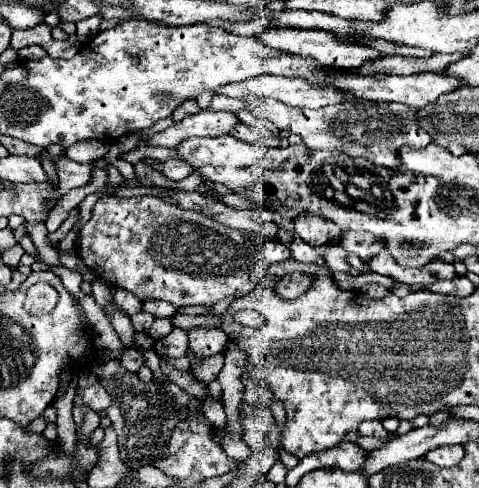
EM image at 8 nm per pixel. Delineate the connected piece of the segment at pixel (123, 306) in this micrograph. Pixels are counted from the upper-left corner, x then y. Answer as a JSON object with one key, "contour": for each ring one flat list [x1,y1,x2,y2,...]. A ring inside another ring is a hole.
{"contour":[[117,289,115,294,115,302,119,305,121,311,126,315,131,316,142,310,142,302,137,299,133,294,127,293,123,289]]}

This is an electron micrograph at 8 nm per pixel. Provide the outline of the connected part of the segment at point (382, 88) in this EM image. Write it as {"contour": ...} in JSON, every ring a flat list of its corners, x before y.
{"contour":[[419,73,419,75,411,75,411,77,385,77,383,81,375,81,373,77,343,77,343,79,335,81,335,87,339,87,341,91,347,91,347,93,353,93,355,97,383,101,383,103,401,103,401,105,407,105,409,109,419,109,419,107,435,101,441,93,455,91,461,85,463,83,459,79,441,77,441,75,433,75,433,73]]}

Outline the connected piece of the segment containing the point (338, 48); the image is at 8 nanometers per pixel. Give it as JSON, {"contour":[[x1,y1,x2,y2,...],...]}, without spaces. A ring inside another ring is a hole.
{"contour":[[273,29,273,31,265,31,261,39,277,51,283,51,287,55,307,55,309,59,315,59,317,63,329,67,361,67,365,61,381,57,377,51,369,47,361,47,357,43,345,43,325,31,313,31,313,29]]}

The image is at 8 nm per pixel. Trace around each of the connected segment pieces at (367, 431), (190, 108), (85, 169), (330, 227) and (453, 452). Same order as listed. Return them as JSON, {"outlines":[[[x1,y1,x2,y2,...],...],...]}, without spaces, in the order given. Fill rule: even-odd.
{"outlines":[[[363,421,359,425,359,435,371,435,371,437,385,437,387,431,383,429,381,421]],[[187,99,185,103,181,103,175,111,173,111,173,121,175,123,179,123,183,117,187,117,187,115,195,115,195,113,199,113,199,105,195,105,195,101,191,101,191,99]],[[57,157,55,169,59,175,59,195,65,195,73,187,81,187,91,179,91,165,79,165,69,157]],[[299,215,293,219,295,233,309,245,321,243,339,243,339,227,337,223,323,219,319,215]],[[447,445,447,447,437,447,425,455,427,461,439,465,439,467,455,467,463,459,463,447,461,445]]]}

